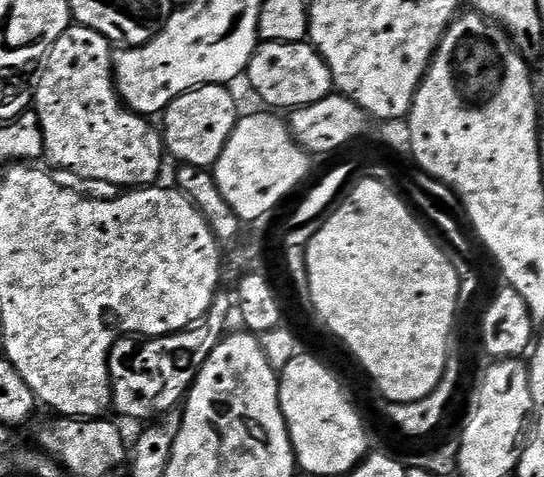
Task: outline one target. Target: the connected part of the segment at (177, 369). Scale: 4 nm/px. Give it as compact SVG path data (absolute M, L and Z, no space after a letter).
M216 293L207 309L207 315L185 330L162 336L121 336L111 345L111 351L107 354L107 367L111 373L111 401L116 415L138 420L155 420L176 409L186 399L187 392L195 383L205 360L209 360L213 348L217 348L217 344L221 344L228 333L227 321L231 318L231 310L233 314L233 298L232 295L230 298L223 293Z

